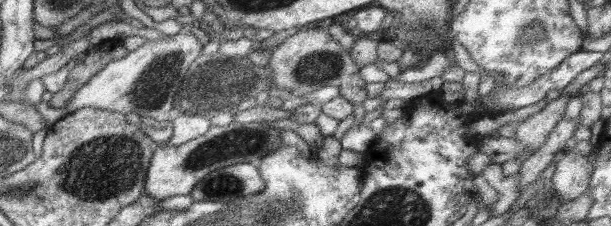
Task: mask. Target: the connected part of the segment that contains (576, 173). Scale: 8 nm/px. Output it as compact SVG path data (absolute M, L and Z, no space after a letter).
M565 150L555 161L550 182L554 194L564 201L570 201L587 193L588 181L592 175L592 164L588 156Z

